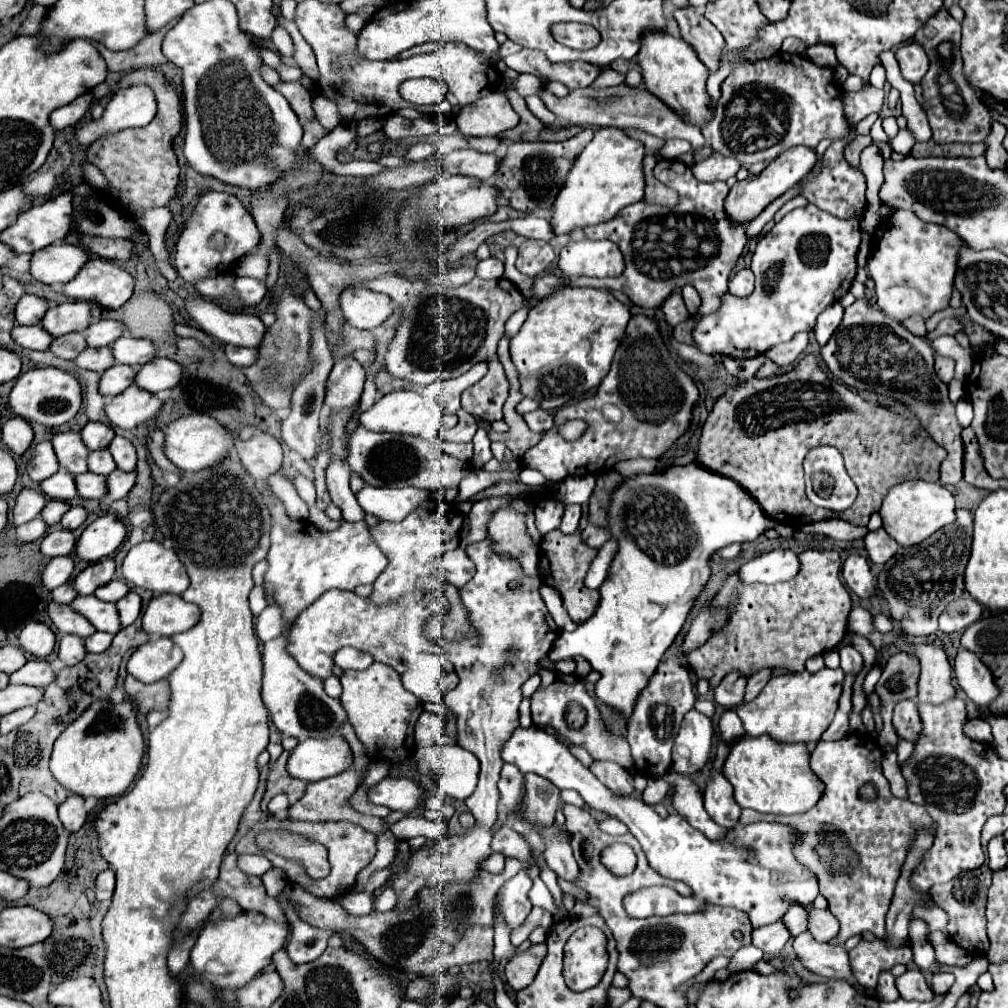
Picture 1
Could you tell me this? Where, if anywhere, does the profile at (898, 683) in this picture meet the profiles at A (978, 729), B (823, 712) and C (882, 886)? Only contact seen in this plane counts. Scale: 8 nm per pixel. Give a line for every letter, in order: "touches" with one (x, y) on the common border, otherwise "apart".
A: apart
B: apart
C: touches (878, 743)

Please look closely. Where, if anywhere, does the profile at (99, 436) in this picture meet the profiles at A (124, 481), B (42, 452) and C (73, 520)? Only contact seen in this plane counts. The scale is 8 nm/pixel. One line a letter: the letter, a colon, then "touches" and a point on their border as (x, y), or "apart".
A: apart
B: apart
C: apart

